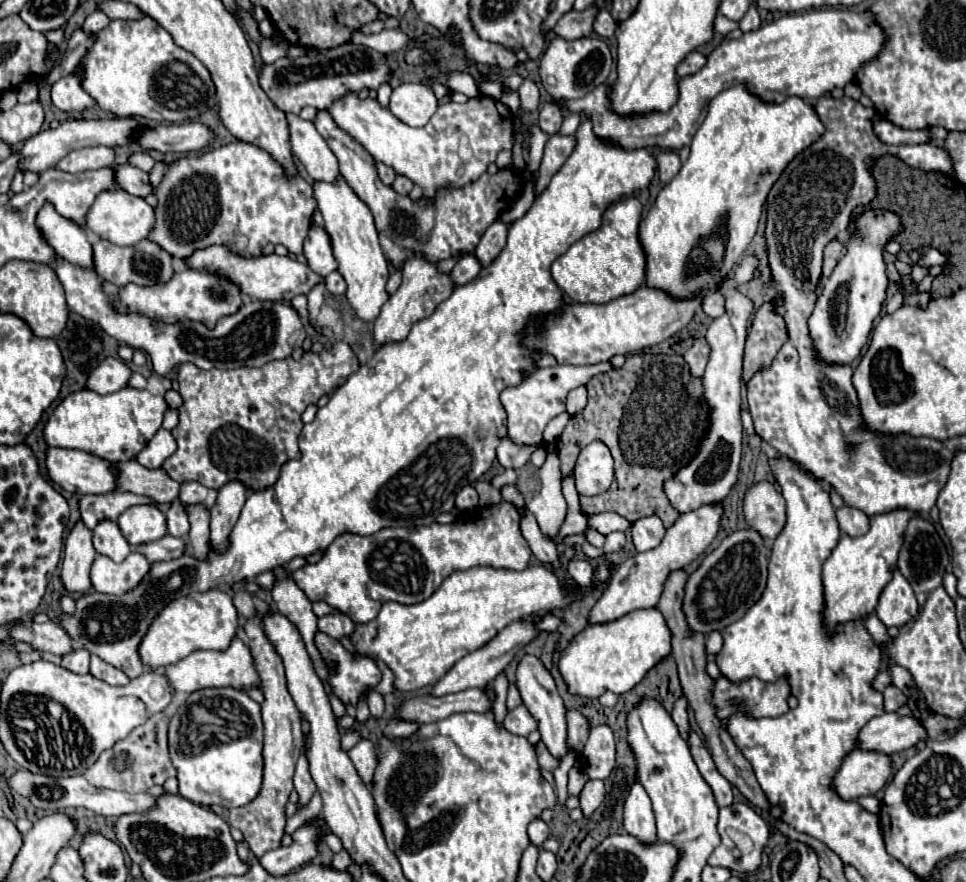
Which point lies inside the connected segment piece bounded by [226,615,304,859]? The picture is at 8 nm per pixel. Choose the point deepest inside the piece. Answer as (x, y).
(262, 821)

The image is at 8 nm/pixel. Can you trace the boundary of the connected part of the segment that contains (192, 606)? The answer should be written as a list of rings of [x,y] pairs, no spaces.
[[[212,589],[208,593],[190,593],[166,605],[162,613],[154,619],[148,635],[140,645],[140,657],[146,665],[158,669],[172,665],[198,649],[224,651],[236,637],[238,615],[232,603],[232,597],[220,589]]]

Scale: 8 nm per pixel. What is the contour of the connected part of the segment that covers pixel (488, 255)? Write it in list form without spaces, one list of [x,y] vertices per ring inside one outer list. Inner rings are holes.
[[[496,221],[486,229],[486,233],[482,235],[482,239],[474,251],[474,255],[482,267],[490,265],[500,255],[500,249],[504,249],[506,235],[508,235],[508,227],[502,221]]]

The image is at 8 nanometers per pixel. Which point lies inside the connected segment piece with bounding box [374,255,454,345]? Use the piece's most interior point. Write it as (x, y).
(423, 288)

